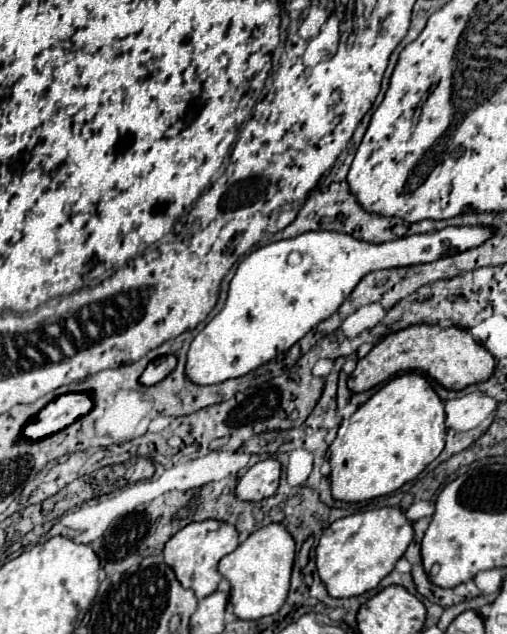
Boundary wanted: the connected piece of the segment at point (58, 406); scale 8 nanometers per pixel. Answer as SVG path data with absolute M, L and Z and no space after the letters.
M66 393L54 401L50 401L38 417L32 417L22 427L22 437L28 441L38 441L42 437L54 435L68 425L72 425L76 419L84 417L92 409L92 399L86 393Z

